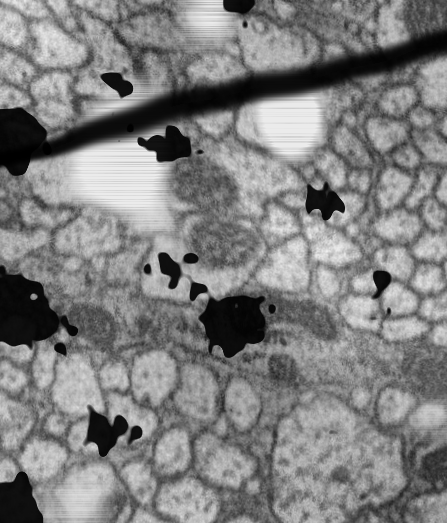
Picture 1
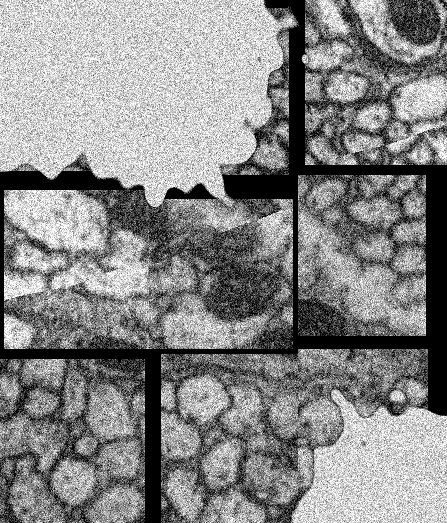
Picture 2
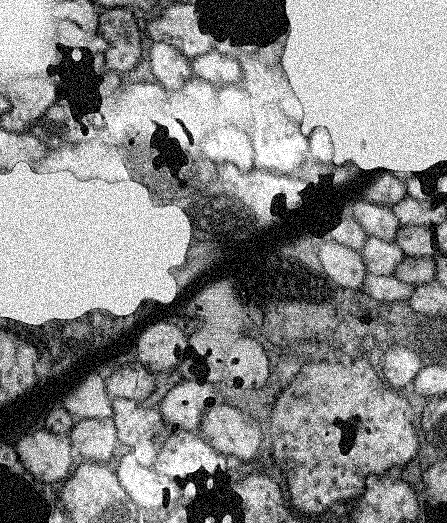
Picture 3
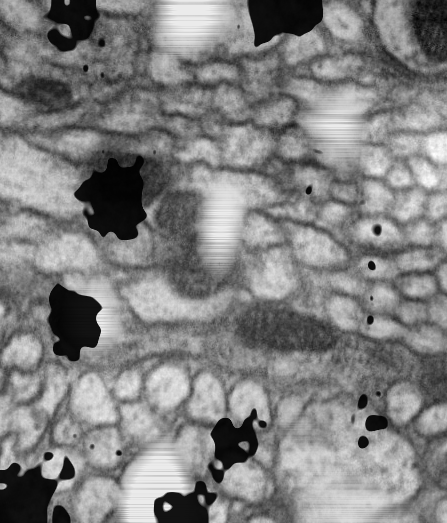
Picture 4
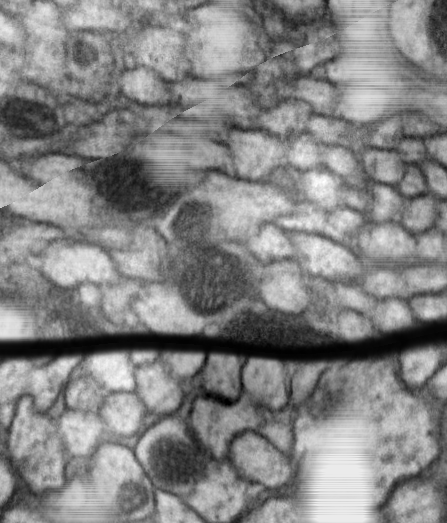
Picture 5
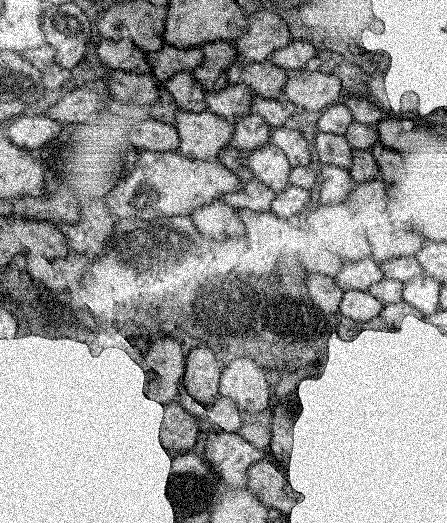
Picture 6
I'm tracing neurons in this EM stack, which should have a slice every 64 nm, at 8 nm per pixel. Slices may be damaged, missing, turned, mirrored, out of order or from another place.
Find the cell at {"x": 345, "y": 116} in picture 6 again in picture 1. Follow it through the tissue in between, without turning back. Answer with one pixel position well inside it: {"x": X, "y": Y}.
{"x": 396, "y": 101}

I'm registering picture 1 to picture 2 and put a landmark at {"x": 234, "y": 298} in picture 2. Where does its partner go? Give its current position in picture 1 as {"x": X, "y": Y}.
{"x": 205, "y": 245}

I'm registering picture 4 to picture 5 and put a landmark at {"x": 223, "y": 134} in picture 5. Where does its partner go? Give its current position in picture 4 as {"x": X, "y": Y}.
{"x": 207, "y": 128}

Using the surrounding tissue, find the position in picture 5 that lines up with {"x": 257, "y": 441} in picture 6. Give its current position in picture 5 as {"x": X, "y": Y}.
{"x": 280, "y": 440}

